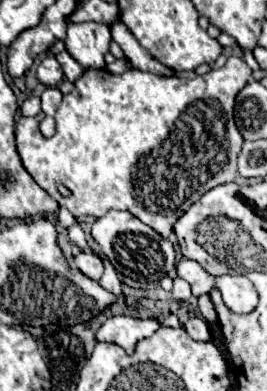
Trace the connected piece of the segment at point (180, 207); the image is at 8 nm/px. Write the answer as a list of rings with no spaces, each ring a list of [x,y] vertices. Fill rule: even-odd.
[[[228,57],[224,67],[198,75],[196,79],[180,79],[176,75],[158,77],[138,69],[128,69],[122,75],[112,75],[104,69],[86,69],[74,83],[74,91],[64,95],[54,115],[56,133],[52,137],[44,137],[40,133],[38,123],[44,119],[44,113],[18,119],[18,153],[34,181],[74,217],[102,217],[110,209],[130,211],[166,239],[178,217],[192,203],[212,187],[232,183],[236,179],[236,157],[244,139],[234,123],[234,99],[250,81],[250,75],[250,67],[240,57]],[[60,183],[72,191],[70,197],[62,197],[58,193],[56,187]]]

